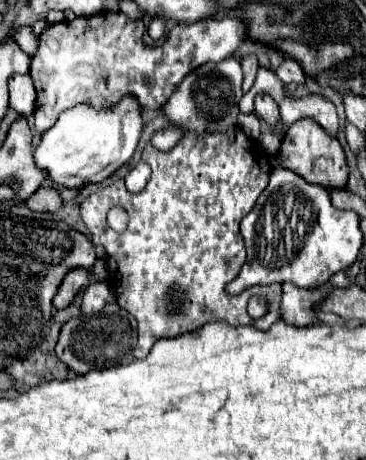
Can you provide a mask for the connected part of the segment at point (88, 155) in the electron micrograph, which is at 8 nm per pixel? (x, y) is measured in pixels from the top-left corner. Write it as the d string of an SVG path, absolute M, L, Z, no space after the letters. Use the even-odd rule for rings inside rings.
M125 95L123 101L115 105L107 105L103 109L91 107L91 103L75 105L73 109L63 111L57 123L43 133L43 139L35 149L35 163L39 169L45 169L49 173L49 179L59 183L61 187L83 187L89 183L99 183L133 157L135 147L143 133L143 125L145 125L143 107L139 107L139 101L135 99L135 95Z

